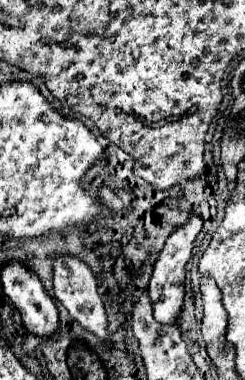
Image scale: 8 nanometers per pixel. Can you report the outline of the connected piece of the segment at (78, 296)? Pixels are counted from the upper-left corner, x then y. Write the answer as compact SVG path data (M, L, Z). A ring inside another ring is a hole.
M63 255L53 263L53 295L63 303L63 307L69 311L69 315L79 321L79 325L89 329L101 341L109 339L107 337L107 315L105 315L103 301L97 293L97 281L95 281L93 271L89 269L89 265L83 259Z

